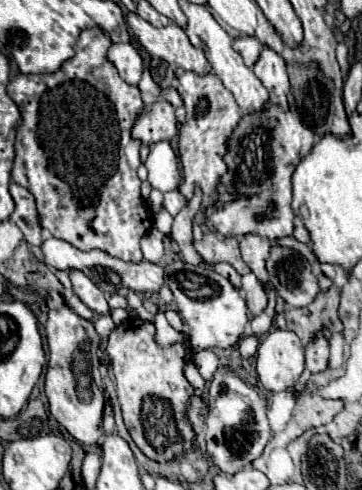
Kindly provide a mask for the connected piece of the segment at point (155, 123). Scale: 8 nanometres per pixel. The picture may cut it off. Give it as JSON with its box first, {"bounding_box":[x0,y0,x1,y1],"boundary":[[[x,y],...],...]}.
{"bounding_box":[131,100,177,146],"boundary":[[[165,100],[153,102],[149,108],[143,108],[143,112],[137,116],[131,134],[135,140],[147,146],[161,140],[171,140],[173,136],[177,136],[175,108]]]}

